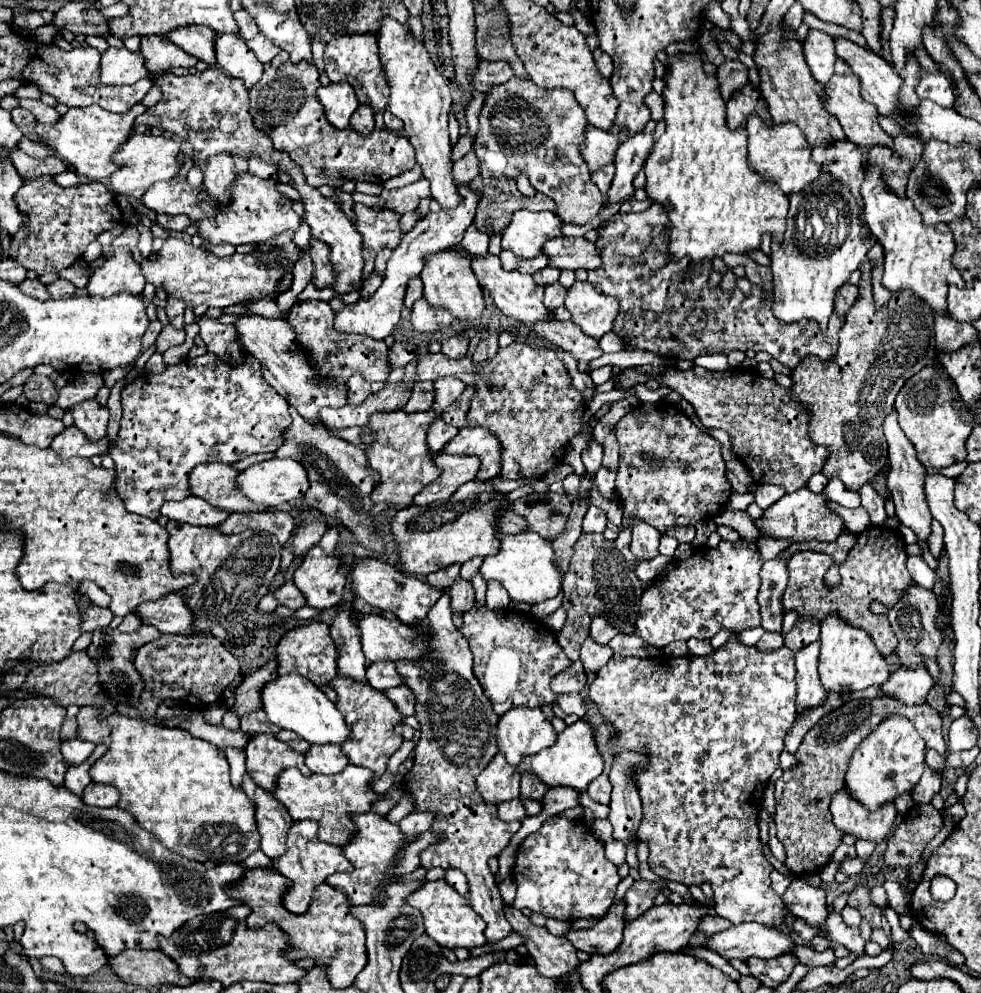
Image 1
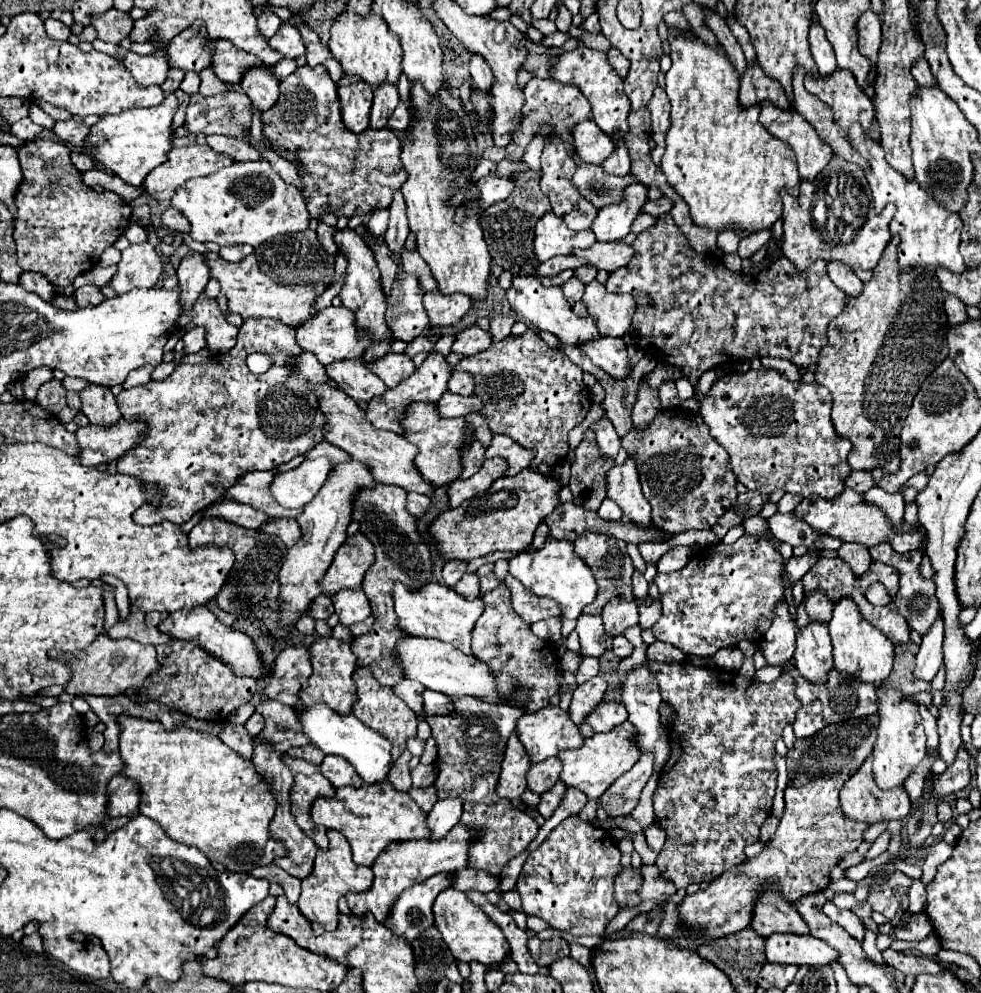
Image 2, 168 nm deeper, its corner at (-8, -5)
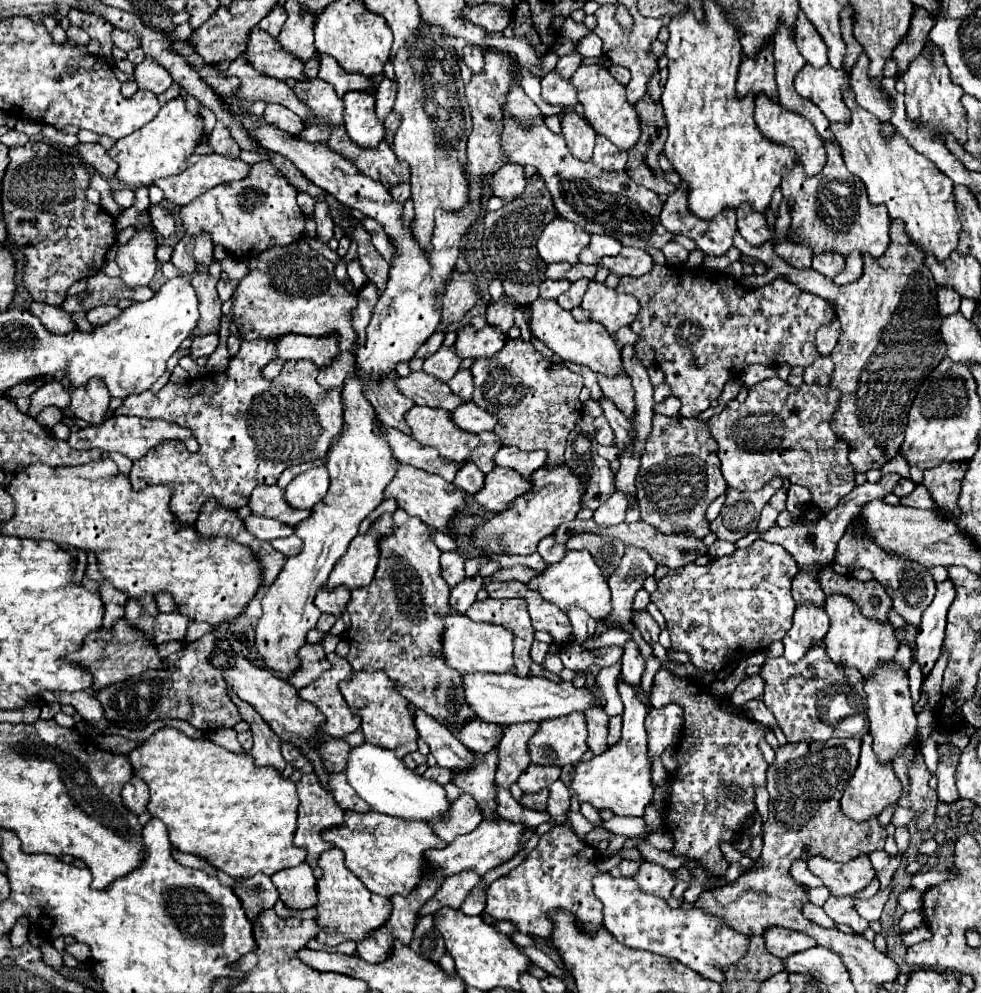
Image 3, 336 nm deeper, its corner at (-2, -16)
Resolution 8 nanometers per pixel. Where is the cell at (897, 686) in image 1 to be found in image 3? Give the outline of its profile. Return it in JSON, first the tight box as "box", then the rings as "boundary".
{"box":[915,580,955,676],"boundary":[[[949,580],[937,584],[937,594],[929,604],[929,608],[923,612],[921,626],[917,630],[917,640],[915,640],[917,662],[921,666],[923,676],[933,670],[933,664],[941,654],[943,636],[945,636],[945,616],[953,602],[953,596],[955,596],[953,584],[949,584]]]}

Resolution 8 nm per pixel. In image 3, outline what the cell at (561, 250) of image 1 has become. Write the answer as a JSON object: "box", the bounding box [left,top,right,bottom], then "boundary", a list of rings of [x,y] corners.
{"box":[601,248,653,276],"boundary":[[[621,248],[617,256],[605,256],[601,266],[617,276],[641,276],[653,266],[653,260],[641,248]]]}

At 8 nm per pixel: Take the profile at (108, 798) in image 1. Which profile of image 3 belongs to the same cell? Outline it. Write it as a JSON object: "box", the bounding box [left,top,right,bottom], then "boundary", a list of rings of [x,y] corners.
{"box":[121,778,149,816],"boundary":[[[131,778],[121,790],[121,798],[123,798],[123,804],[127,806],[127,810],[133,812],[135,816],[139,816],[149,802],[149,788],[145,788],[143,780]]]}

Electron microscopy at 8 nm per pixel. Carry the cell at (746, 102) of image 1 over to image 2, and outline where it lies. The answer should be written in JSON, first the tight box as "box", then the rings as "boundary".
{"box":[739,63,789,109],"boundary":[[[749,63],[743,77],[741,77],[741,89],[739,89],[739,101],[743,107],[751,107],[761,103],[763,99],[769,99],[777,103],[779,109],[789,109],[789,99],[779,85],[779,81],[767,77],[763,69],[759,69],[759,63]]]}

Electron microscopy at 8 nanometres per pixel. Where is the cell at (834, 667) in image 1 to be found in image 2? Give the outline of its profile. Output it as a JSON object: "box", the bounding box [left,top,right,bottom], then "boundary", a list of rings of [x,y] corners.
{"box":[829,597,895,685],"boundary":[[[843,597],[835,603],[833,617],[829,621],[829,631],[831,631],[833,659],[837,671],[857,675],[859,679],[875,685],[881,685],[889,677],[895,657],[895,645],[887,635],[883,635],[877,627],[873,627],[861,617],[859,607],[853,601],[849,601],[849,597]]]}

